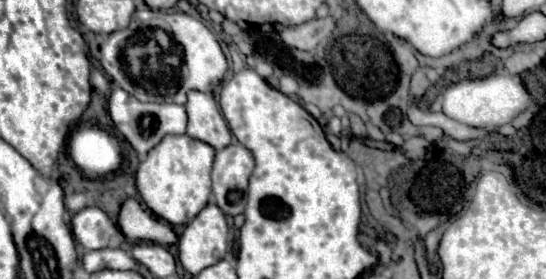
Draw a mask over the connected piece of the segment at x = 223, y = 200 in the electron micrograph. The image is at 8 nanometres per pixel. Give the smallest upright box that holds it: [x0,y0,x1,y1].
[212,143,254,215]

